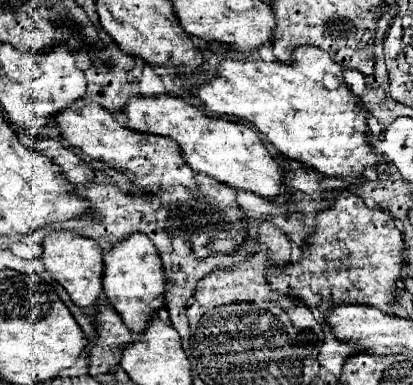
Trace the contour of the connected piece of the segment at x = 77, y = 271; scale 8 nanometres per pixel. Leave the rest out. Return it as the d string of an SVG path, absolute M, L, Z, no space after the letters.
M52 230L42 240L42 256L40 262L44 264L46 272L68 292L72 302L80 308L94 306L102 294L100 288L100 272L102 272L102 248L96 240L78 236L70 230Z

